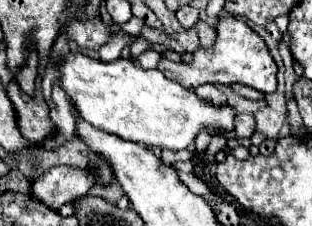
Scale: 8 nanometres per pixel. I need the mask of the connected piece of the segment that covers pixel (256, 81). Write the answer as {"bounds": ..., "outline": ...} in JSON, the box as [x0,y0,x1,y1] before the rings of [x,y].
{"bounds":[158,16,276,94],"outline":[[[222,16],[216,24],[216,42],[210,48],[198,48],[194,54],[192,64],[176,64],[168,58],[162,58],[158,62],[158,70],[168,76],[170,80],[176,80],[178,84],[184,84],[184,88],[194,90],[200,84],[206,82],[220,82],[226,86],[232,84],[244,84],[250,88],[256,88],[264,94],[270,94],[276,90],[276,62],[270,56],[264,40],[242,20],[234,16]]]}

